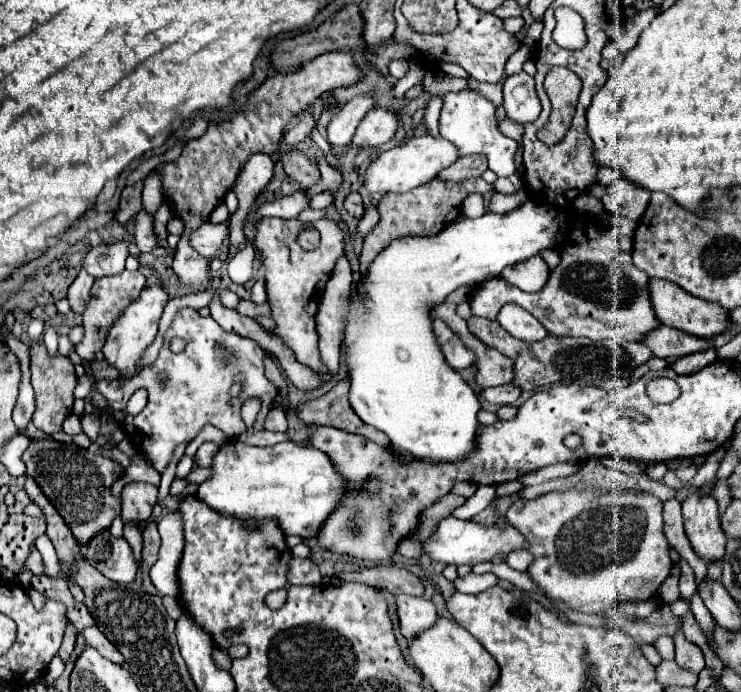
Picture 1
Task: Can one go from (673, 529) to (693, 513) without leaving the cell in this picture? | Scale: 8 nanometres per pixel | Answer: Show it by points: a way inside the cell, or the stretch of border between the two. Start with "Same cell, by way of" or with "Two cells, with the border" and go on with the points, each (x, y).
Two cells, with the border (681, 504), (686, 537), (690, 540), (698, 557), (705, 560)

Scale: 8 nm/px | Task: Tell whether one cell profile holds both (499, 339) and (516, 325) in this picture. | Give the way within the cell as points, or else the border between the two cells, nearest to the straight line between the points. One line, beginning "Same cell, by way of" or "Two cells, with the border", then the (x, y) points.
Two cells, with the border (496, 320), (498, 320), (504, 331), (507, 331), (514, 339), (519, 339), (520, 341), (527, 341), (528, 343), (542, 341), (549, 334)

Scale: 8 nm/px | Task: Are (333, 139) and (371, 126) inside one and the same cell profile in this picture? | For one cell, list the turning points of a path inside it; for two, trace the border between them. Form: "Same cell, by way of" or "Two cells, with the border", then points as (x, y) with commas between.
Two cells, with the border (350, 144), (361, 120), (375, 106)

